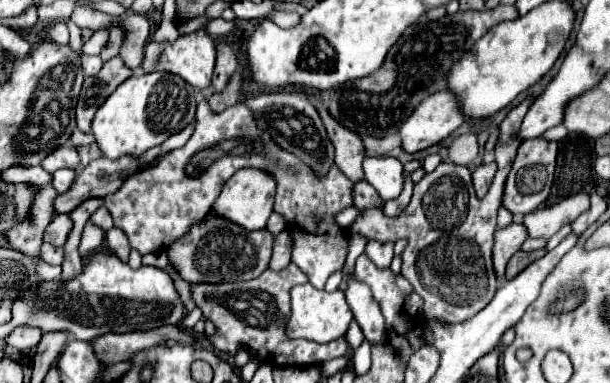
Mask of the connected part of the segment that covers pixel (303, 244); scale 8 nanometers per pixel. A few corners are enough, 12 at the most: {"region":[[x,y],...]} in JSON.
{"region":[[243,102],[197,106],[187,144],[105,196],[141,256],[209,214],[239,168],[275,178],[291,262],[323,290],[345,264],[353,206]]}

